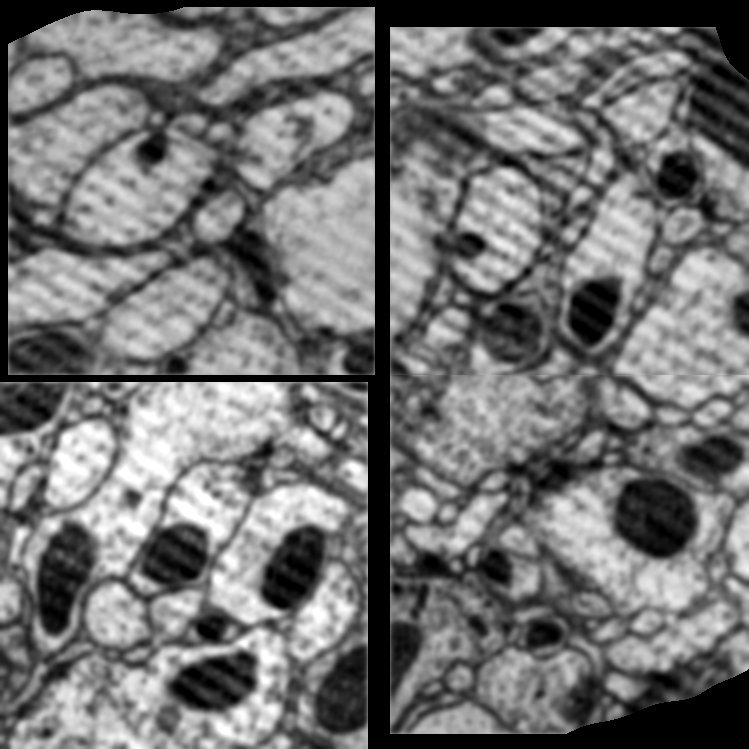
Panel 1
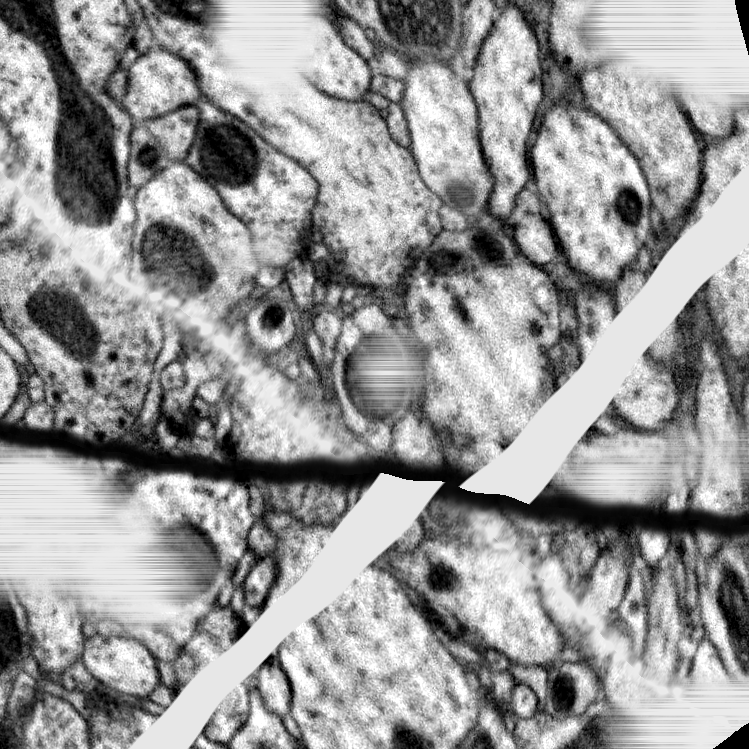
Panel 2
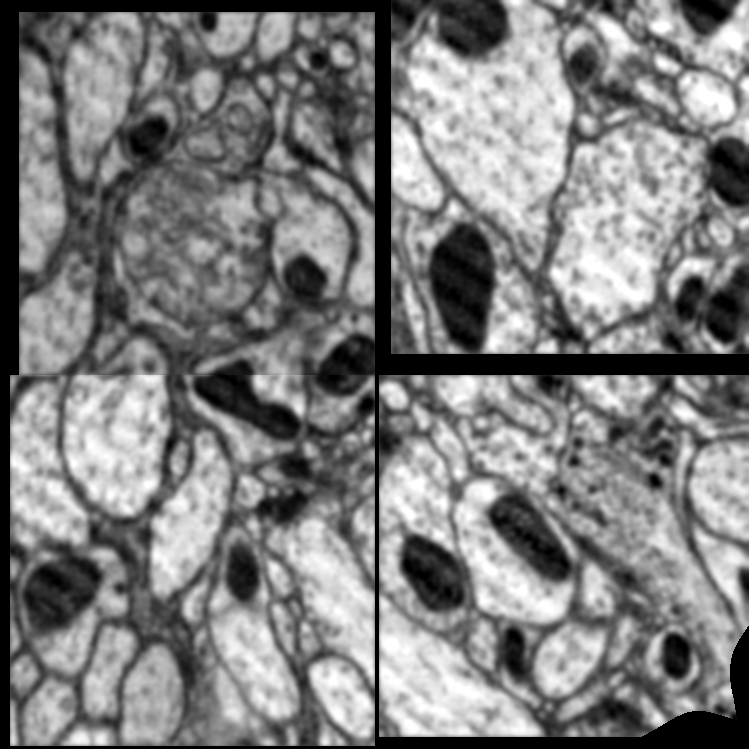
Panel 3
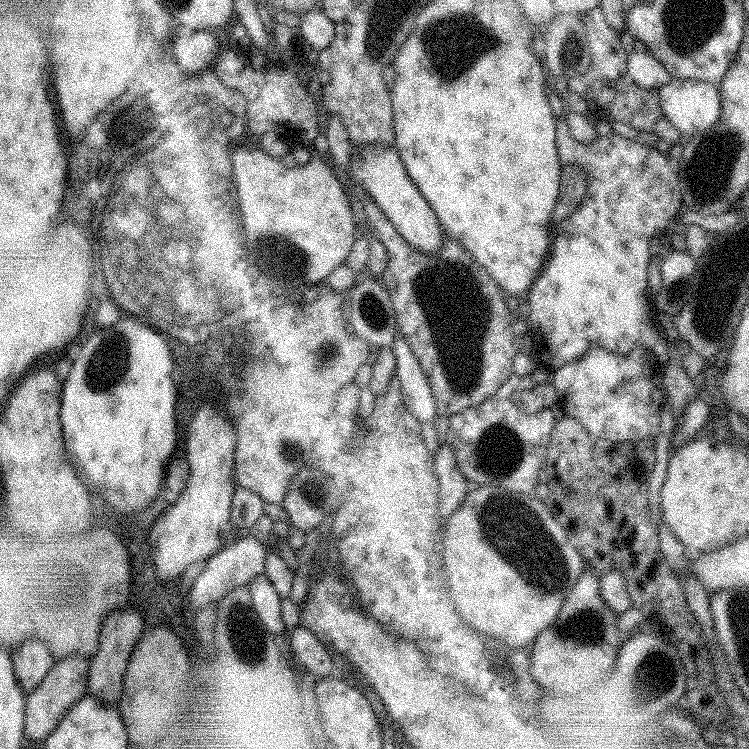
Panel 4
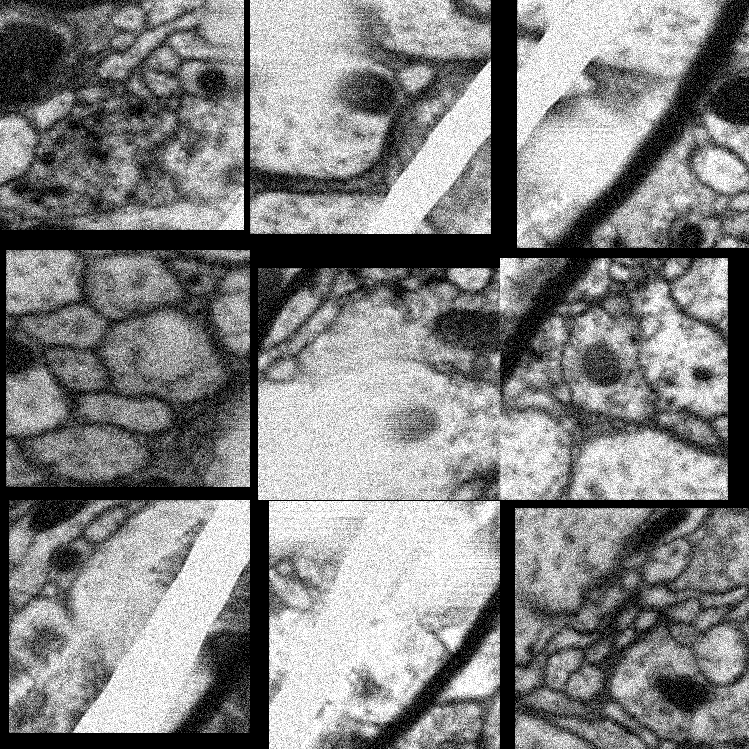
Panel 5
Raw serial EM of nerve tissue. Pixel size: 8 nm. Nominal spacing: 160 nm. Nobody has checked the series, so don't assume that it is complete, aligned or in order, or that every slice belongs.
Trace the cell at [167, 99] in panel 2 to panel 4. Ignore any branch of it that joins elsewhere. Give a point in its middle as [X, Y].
[581, 650]

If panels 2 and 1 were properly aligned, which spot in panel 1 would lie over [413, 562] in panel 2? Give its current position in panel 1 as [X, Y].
[577, 357]

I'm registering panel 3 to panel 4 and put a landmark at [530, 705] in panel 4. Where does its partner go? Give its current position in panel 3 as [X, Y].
[543, 701]

